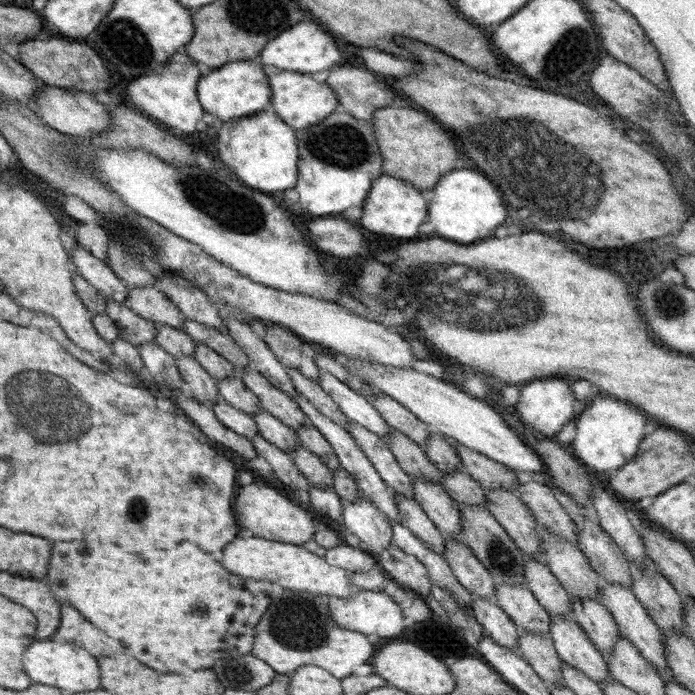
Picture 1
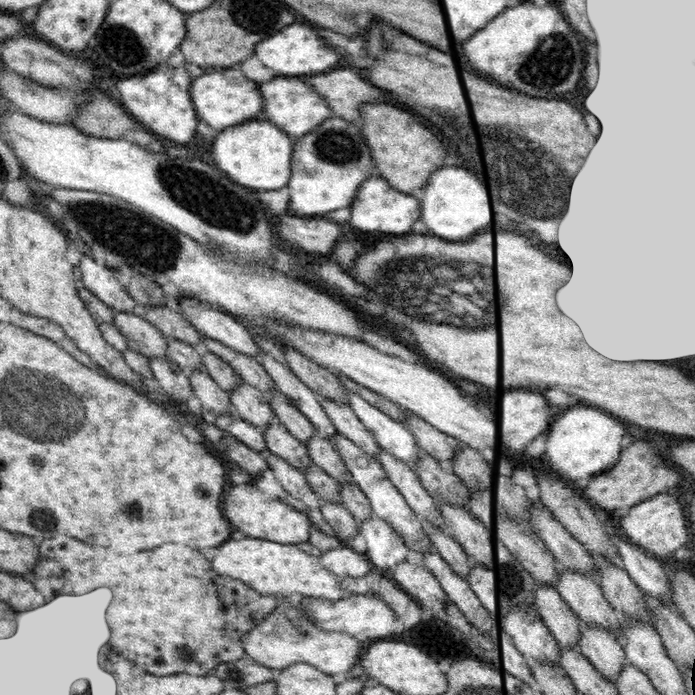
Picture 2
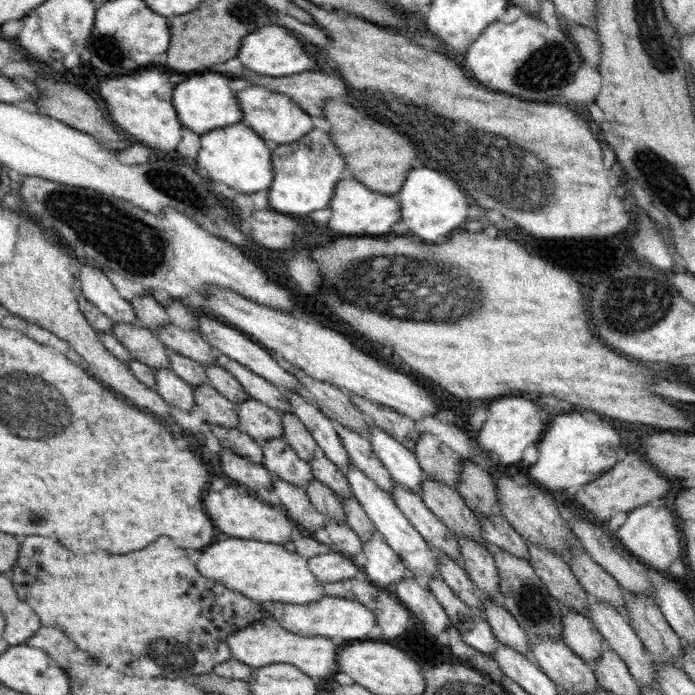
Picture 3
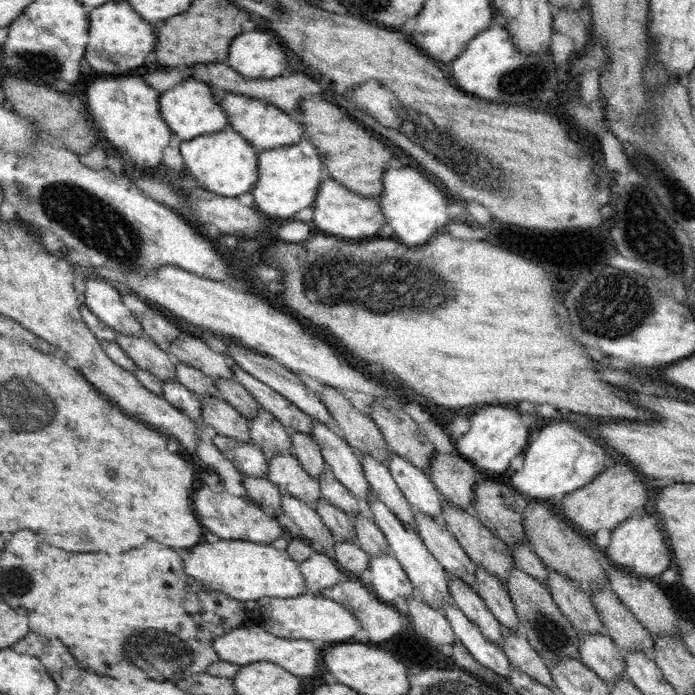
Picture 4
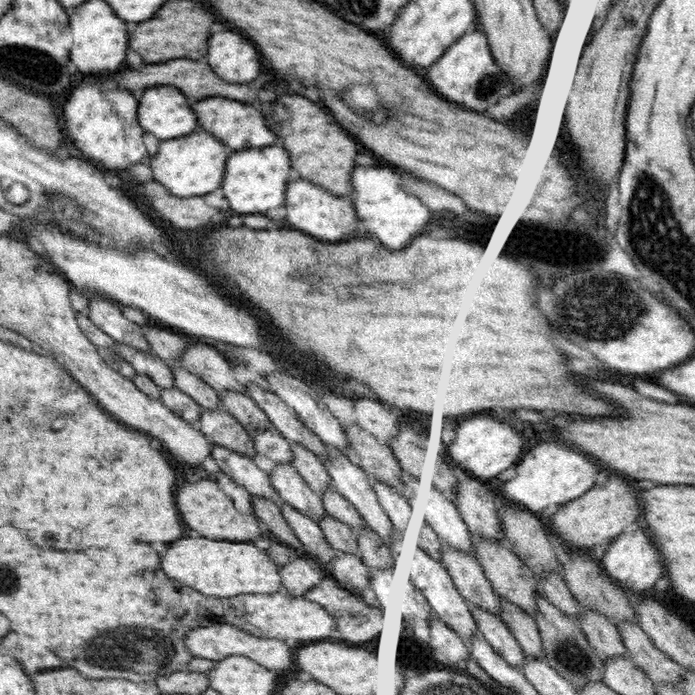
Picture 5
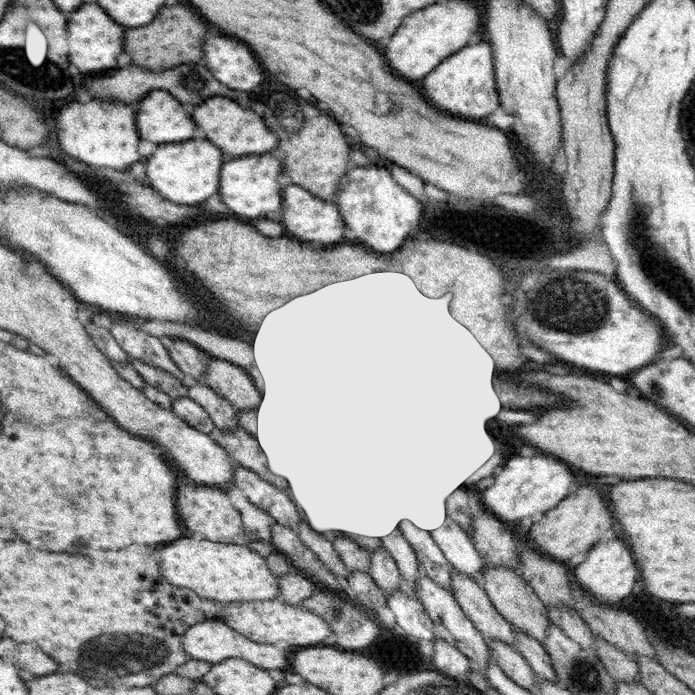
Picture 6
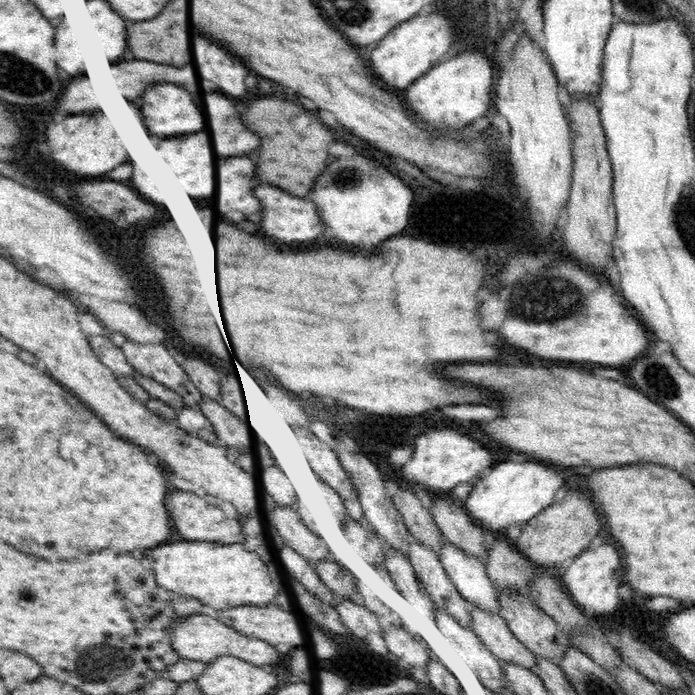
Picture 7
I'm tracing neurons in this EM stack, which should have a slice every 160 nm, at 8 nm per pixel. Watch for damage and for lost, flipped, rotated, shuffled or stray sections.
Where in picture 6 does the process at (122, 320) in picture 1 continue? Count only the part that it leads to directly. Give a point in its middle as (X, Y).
(157, 378)

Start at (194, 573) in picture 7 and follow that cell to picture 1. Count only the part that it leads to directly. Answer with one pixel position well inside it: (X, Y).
(290, 566)

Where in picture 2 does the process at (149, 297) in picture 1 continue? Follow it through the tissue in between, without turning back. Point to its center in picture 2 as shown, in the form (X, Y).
(175, 326)

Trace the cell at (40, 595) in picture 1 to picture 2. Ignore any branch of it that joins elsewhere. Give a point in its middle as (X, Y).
(18, 592)

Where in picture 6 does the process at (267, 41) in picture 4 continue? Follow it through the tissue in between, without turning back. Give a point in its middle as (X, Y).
(234, 66)

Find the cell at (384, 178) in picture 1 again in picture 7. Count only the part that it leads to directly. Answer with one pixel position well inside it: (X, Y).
(292, 219)

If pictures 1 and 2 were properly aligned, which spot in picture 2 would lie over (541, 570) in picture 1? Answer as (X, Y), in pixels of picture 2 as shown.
(532, 571)

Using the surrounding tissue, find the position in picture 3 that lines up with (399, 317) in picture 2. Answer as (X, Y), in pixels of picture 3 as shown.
(393, 318)

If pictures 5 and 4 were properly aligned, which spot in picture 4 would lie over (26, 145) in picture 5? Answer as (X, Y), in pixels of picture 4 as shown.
(34, 147)

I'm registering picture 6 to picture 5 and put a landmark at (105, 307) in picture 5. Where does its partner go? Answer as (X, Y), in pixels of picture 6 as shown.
(112, 309)

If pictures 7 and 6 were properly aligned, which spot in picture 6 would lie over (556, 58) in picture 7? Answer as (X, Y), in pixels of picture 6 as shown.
(553, 61)

